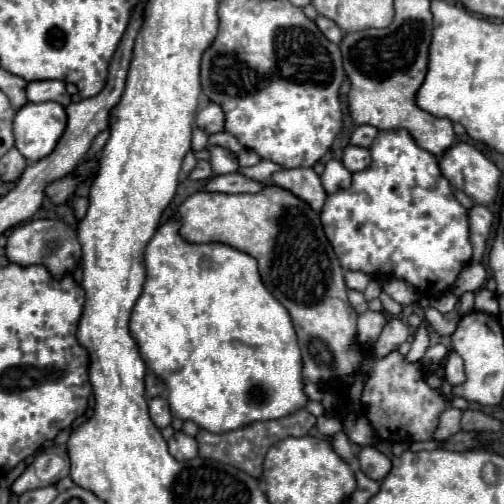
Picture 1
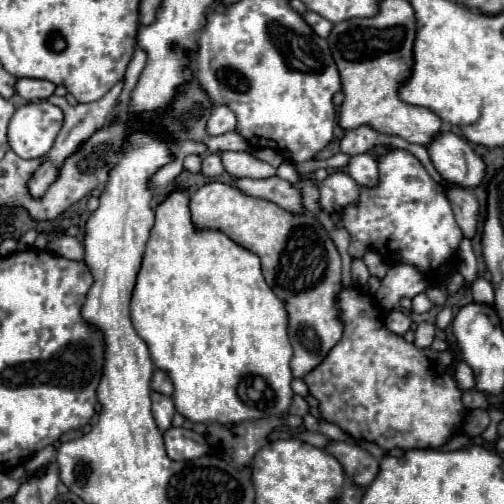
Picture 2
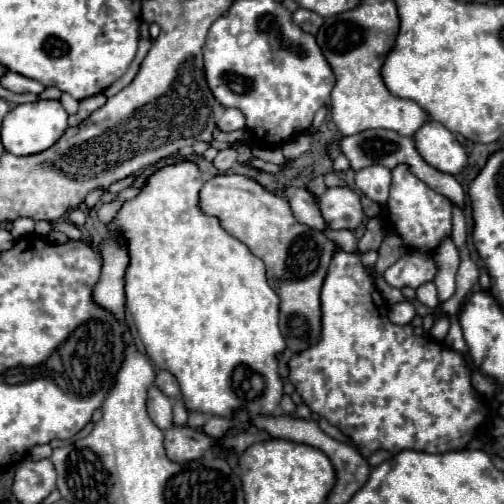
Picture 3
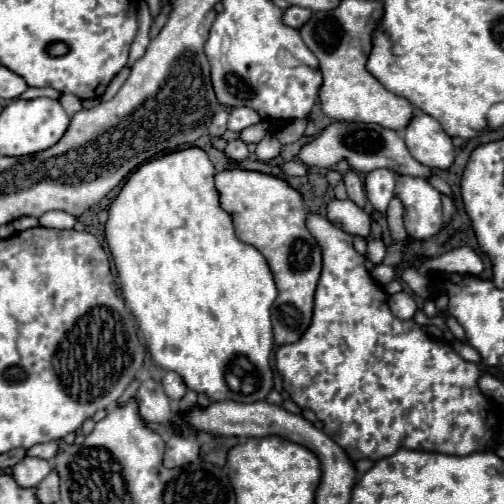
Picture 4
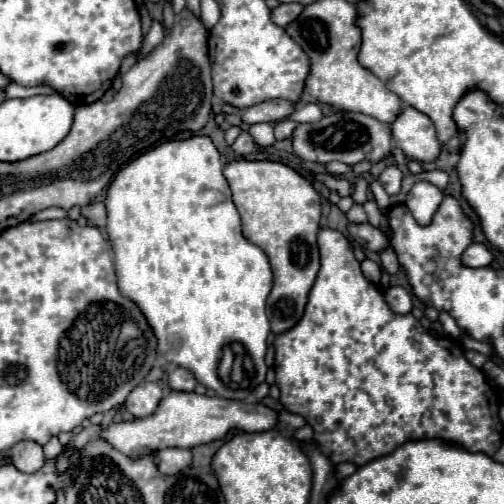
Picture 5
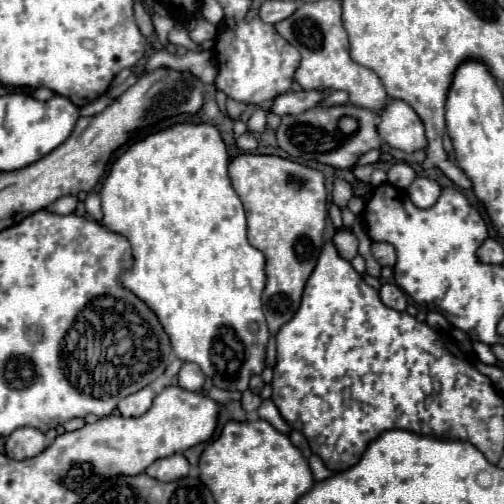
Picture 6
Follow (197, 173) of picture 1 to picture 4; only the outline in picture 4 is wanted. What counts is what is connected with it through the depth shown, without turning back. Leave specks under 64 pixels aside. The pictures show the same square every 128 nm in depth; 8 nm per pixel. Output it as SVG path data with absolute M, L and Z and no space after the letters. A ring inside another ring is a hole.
M232 140L232 142L228 142L226 144L226 148L224 148L224 154L228 156L228 158L232 158L232 160L236 160L236 162L242 162L246 156L248 156L248 146L242 142L242 140Z

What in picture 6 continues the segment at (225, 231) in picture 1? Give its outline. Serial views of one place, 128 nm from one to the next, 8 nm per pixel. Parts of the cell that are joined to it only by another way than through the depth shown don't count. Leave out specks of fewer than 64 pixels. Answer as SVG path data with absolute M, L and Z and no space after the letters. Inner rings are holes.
M242 154L230 162L228 176L246 210L248 242L266 256L268 282L262 306L268 328L276 334L296 314L304 284L320 254L326 224L324 174L278 156Z

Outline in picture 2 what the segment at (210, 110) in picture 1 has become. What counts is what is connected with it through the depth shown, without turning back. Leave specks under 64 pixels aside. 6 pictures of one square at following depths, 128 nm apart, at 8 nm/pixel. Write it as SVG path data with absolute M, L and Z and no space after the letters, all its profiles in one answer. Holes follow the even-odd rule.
M216 106L208 118L206 132L210 136L218 136L236 128L236 116L228 106Z

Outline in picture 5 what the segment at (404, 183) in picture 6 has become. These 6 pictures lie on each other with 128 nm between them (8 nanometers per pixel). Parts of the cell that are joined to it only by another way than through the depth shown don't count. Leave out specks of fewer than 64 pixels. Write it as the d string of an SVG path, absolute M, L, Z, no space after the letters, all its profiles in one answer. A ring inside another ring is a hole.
M388 166L380 176L378 176L380 184L384 186L384 190L392 196L400 190L400 184L402 184L402 172L396 168L396 166Z

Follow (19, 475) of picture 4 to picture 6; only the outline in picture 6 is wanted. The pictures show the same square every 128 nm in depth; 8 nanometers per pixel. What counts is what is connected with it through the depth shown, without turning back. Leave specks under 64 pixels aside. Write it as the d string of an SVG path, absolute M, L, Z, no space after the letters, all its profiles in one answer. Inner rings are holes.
M20 428L10 438L6 438L6 454L14 460L28 460L38 456L46 446L46 436L36 428Z

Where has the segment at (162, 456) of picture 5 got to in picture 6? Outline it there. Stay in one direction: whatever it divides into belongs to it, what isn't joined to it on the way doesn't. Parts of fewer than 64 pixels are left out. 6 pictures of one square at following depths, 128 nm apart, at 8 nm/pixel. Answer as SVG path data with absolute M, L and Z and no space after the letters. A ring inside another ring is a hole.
M172 454L172 456L166 456L166 458L160 458L156 460L154 464L150 464L146 468L146 474L162 480L162 482L172 482L172 480L178 480L178 478L184 478L188 474L188 460L184 458L184 454Z

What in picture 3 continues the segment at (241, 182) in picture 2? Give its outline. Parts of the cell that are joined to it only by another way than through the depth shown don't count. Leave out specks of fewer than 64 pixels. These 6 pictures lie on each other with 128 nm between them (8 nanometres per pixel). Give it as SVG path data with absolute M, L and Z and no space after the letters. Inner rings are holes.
M288 186L282 196L288 200L290 208L292 208L292 214L296 216L296 220L300 220L302 224L310 226L310 228L316 228L316 230L324 230L326 228L326 222L324 218L320 216L320 210L318 210L318 204L314 200L314 196L304 190L304 188L294 188L294 186Z

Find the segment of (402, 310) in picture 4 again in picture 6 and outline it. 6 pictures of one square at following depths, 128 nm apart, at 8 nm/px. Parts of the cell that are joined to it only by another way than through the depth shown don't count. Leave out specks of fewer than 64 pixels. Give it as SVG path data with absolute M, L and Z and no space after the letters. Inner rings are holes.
M384 284L380 288L380 298L388 308L394 310L406 310L406 294L396 284Z

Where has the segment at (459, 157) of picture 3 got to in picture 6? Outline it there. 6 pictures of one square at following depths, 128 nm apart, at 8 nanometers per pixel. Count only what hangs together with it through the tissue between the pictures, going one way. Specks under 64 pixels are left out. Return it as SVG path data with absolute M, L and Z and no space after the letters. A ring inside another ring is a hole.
M392 100L380 116L380 138L390 146L404 152L424 150L428 140L420 116L402 100Z

